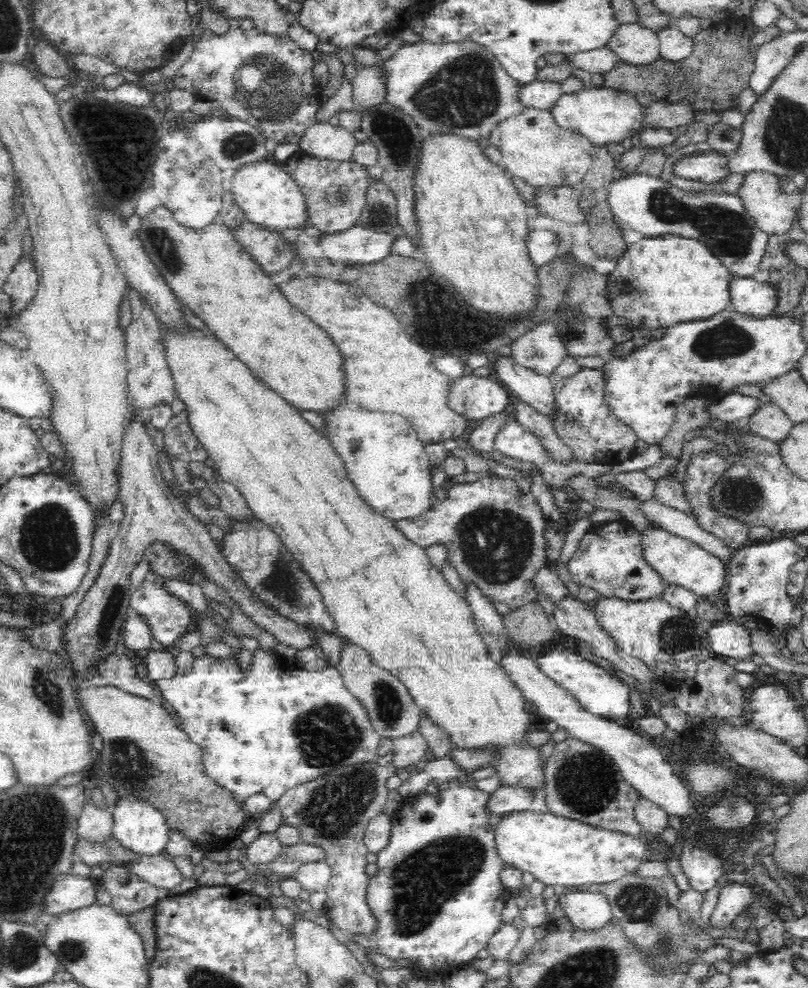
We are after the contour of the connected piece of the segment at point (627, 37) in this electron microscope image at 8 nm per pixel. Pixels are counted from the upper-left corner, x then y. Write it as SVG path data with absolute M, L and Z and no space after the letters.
M640 23L620 25L608 48L631 65L646 66L661 58L658 33Z

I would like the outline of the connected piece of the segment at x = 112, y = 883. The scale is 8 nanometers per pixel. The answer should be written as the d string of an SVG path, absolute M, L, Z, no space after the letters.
M113 863L102 866L102 886L112 898L110 906L126 918L134 912L154 906L172 893L168 889L156 888L142 881L124 866L116 866Z

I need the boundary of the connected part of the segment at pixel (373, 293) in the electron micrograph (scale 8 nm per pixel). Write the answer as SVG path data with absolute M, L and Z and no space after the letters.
M388 255L380 263L345 265L338 281L351 283L364 290L366 296L376 304L390 309L398 316L400 326L408 332L416 344L428 348L436 357L458 356L466 360L472 354L496 352L502 346L512 344L520 336L556 315L565 299L568 282L568 268L561 266L561 259L546 263L537 268L538 288L531 308L524 312L515 312L508 316L480 311L472 307L460 292L447 281L447 278L434 272L420 257Z

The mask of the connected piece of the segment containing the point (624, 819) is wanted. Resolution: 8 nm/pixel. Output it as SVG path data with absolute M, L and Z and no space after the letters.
M571 739L556 743L552 754L544 764L541 796L539 807L556 816L634 836L642 833L641 826L633 813L634 803L639 797L637 790L623 779L621 771L615 768L612 760L598 747Z

